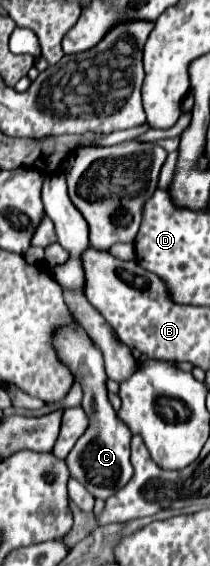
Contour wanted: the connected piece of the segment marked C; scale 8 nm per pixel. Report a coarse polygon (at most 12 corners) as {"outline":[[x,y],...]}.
{"outline":[[71,314],[51,334],[83,388],[89,428],[65,458],[107,500],[131,476],[131,432],[107,396],[101,350]]}

